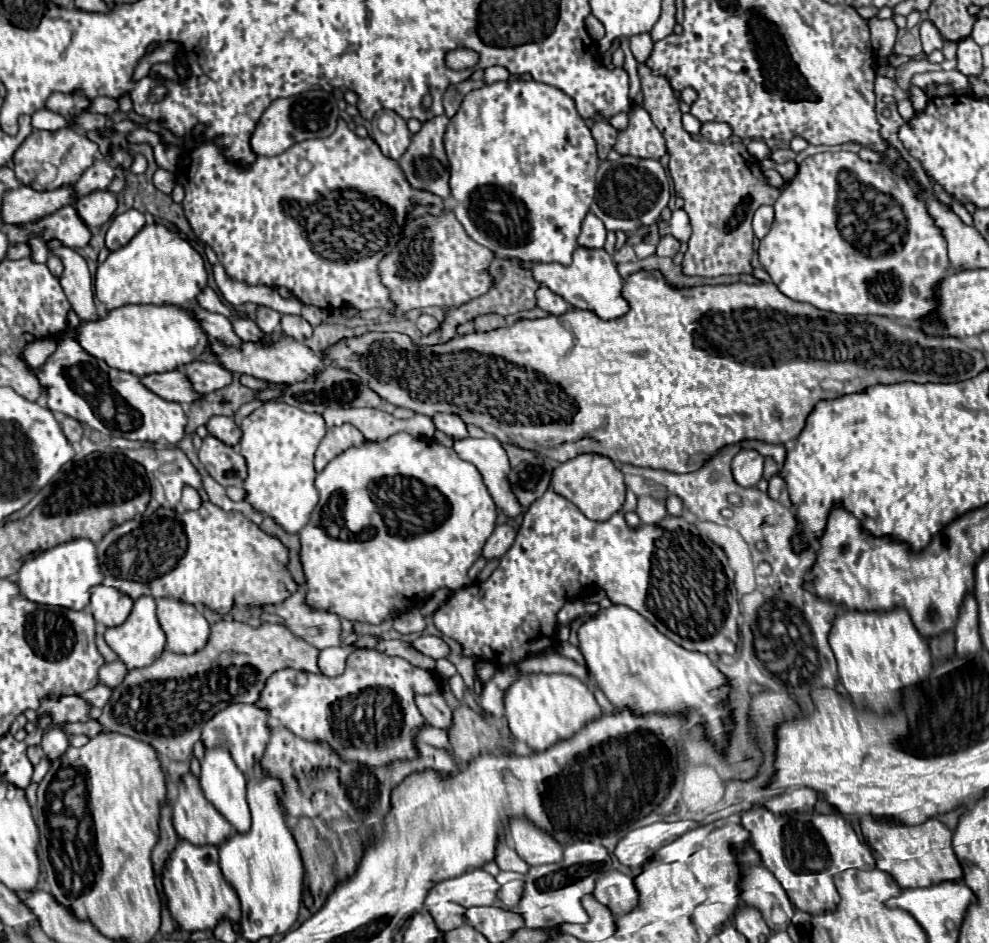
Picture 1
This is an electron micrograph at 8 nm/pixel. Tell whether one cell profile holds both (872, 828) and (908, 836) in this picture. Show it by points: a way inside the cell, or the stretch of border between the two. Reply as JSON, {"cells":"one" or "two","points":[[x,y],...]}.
{"cells":"one","points":[[890,832]]}

